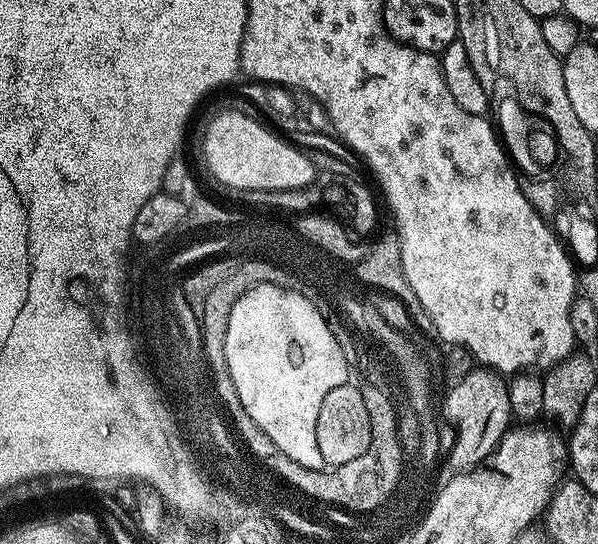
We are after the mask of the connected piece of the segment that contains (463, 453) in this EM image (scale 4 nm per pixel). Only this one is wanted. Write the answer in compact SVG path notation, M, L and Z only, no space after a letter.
M475 367L460 383L450 385L448 391L445 416L456 431L455 445L451 447L454 465L469 465L473 469L493 453L511 428L510 390L499 374L485 367Z

